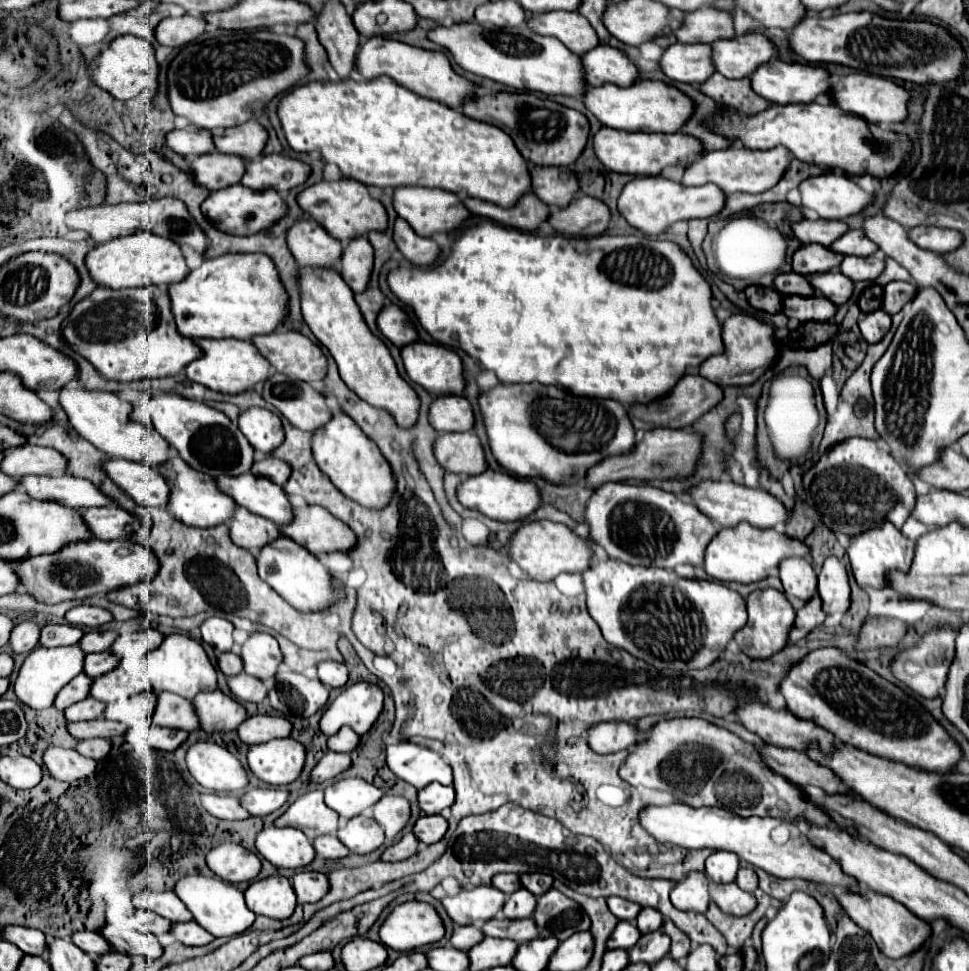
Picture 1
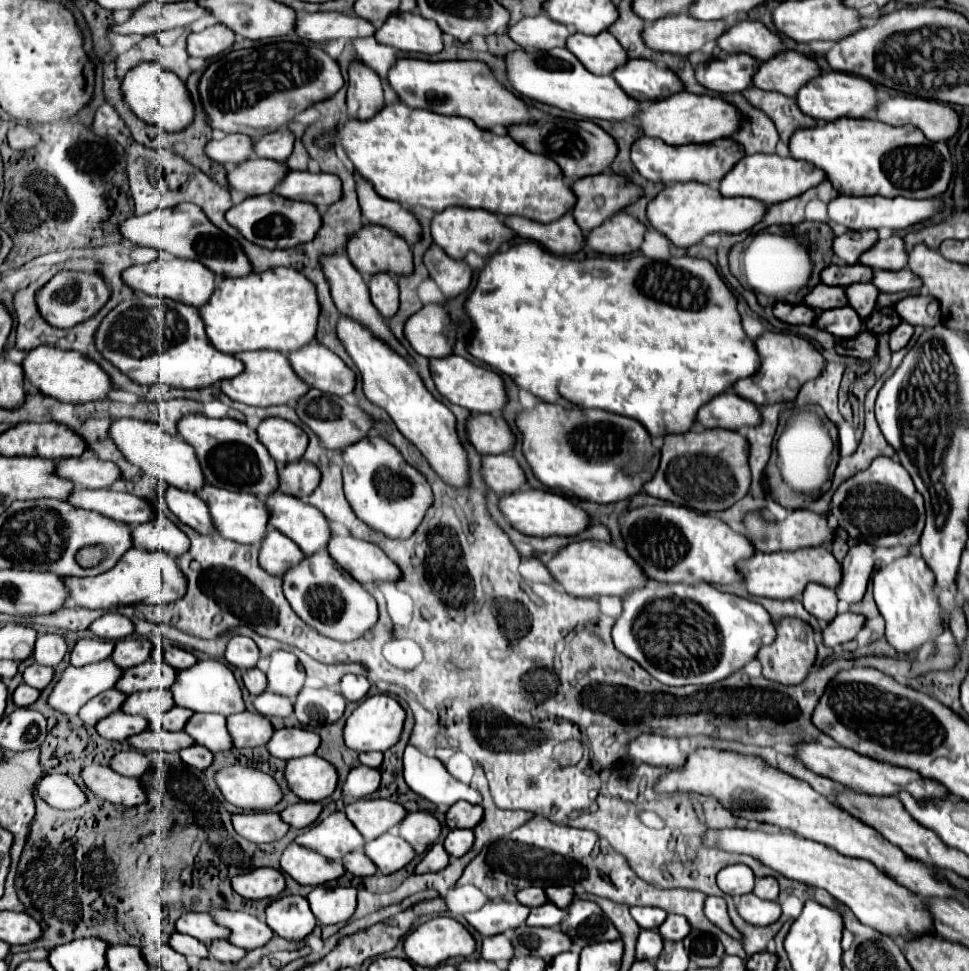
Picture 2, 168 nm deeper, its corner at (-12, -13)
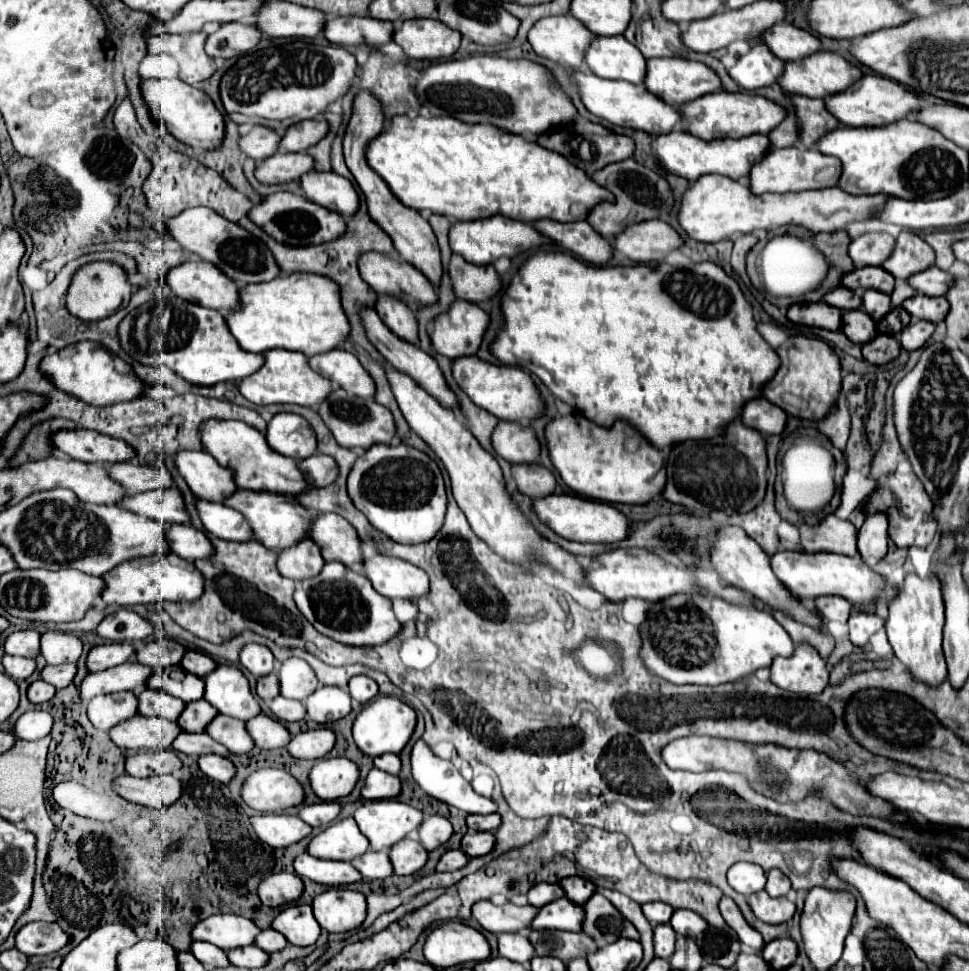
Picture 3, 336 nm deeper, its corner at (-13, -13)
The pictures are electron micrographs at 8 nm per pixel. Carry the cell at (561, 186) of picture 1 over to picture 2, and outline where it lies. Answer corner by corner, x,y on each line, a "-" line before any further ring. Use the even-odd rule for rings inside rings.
609,173
581,177
573,183
569,183
569,189
577,197
577,203
573,207
573,217
575,217
575,223
583,229
583,233
589,233
595,225
601,225
601,221
605,221
609,215
619,213
625,205
637,201
637,197
641,195
641,189
635,187
633,183
629,183
625,177
609,175

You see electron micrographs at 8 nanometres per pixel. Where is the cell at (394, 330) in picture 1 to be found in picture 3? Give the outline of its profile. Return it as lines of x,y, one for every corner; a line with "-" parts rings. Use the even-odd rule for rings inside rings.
456,301
452,309
436,319
436,327
430,333
432,345
438,353
456,359
476,355
482,337
490,325
490,315
470,301

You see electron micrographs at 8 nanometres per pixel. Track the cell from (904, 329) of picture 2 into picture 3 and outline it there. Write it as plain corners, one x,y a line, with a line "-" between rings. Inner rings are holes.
916,321
916,323
910,323
910,327
902,329
900,333
900,343
906,351
916,351
920,347
926,345
926,341
932,337
936,325
930,323
930,321

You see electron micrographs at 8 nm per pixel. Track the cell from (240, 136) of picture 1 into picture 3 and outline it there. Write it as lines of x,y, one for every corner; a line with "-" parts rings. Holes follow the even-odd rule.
324,117
296,123
286,129
280,151
306,151
308,147
322,141
330,131
330,123

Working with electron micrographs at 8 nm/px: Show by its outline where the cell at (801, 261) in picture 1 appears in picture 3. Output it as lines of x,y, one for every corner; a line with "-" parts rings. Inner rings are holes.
860,267
850,275
844,275
842,285
848,289
878,289
882,293
892,293
894,277
884,267

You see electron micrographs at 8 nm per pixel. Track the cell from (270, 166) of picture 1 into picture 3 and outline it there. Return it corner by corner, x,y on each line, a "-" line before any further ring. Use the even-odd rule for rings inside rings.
310,171
300,179
300,183
310,201
338,211
346,219
350,219
350,215
354,215
360,207
360,199
354,185
338,173

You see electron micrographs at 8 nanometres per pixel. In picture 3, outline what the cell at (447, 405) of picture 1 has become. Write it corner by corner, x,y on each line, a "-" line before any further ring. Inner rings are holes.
502,421
492,435
494,449
510,463
536,463
540,441
530,425

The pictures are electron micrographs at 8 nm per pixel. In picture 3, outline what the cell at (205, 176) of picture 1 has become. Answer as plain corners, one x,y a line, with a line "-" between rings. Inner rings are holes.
276,153
258,163
256,177
268,185
290,183
314,169
314,157
304,153

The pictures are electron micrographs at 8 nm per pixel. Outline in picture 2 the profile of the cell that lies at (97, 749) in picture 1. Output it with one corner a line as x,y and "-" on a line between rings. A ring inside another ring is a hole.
133,749
131,751
119,751
117,755
113,755
109,767
113,771
117,771
119,775
141,777
149,769
149,759
141,751
133,751

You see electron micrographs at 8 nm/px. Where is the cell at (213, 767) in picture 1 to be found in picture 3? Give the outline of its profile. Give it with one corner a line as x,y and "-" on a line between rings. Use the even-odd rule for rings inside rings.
260,769
242,785
244,801
262,813
280,813
304,801
304,789
296,777
282,769

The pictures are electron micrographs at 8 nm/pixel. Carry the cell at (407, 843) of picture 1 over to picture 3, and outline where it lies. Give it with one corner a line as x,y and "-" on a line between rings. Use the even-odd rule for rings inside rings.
452,849
452,851
448,851
448,853
440,859
436,871
456,871
456,869
462,869
462,867
468,863
468,859
470,859
470,857
466,857
462,849

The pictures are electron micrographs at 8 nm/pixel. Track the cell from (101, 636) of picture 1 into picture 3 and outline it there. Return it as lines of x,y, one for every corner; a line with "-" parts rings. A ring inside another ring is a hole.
158,637
146,643
140,643
136,647
136,661
142,665
150,665
150,667
158,667
158,669
166,669
172,665
178,665
184,657
188,649
168,637

